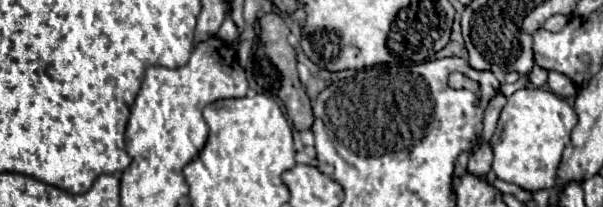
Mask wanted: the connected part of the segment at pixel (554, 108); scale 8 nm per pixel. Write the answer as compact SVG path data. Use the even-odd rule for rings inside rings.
M522 88L514 92L498 120L498 128L492 136L494 162L492 170L500 180L522 186L524 190L548 190L556 184L556 172L562 160L562 152L570 142L570 132L578 118L574 108L550 90Z

